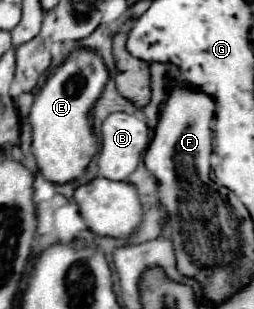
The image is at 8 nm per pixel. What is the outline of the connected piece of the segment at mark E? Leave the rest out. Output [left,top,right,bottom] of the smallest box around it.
[30,49,108,185]

